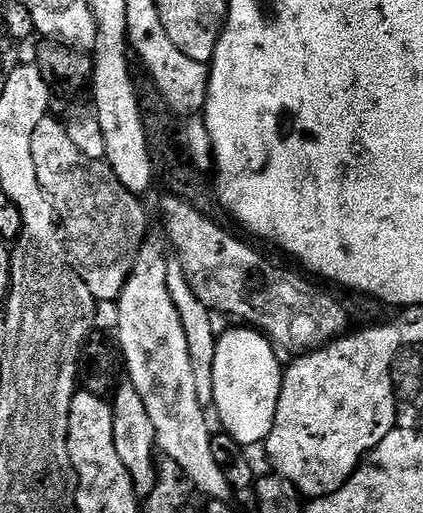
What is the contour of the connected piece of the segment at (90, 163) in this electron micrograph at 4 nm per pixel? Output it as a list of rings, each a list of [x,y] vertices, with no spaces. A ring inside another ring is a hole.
[[[54,117],[43,119],[41,125],[37,125],[37,133],[33,133],[33,165],[37,165],[37,181],[41,181],[45,193],[55,204],[71,267],[79,274],[79,279],[85,281],[89,293],[96,301],[100,304],[114,304],[130,277],[132,264],[129,261],[135,258],[149,235],[147,215],[138,203],[140,200],[117,179],[108,163],[85,157],[81,150],[73,145],[67,127],[59,124]]]

